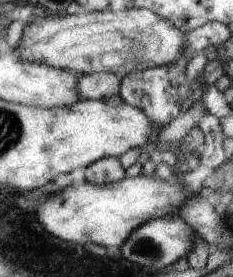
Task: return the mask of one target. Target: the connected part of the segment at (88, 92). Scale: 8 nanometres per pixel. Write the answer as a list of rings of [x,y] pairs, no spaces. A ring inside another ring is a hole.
[[[90,73],[77,79],[79,100],[103,100],[119,94],[121,76],[117,73]]]

